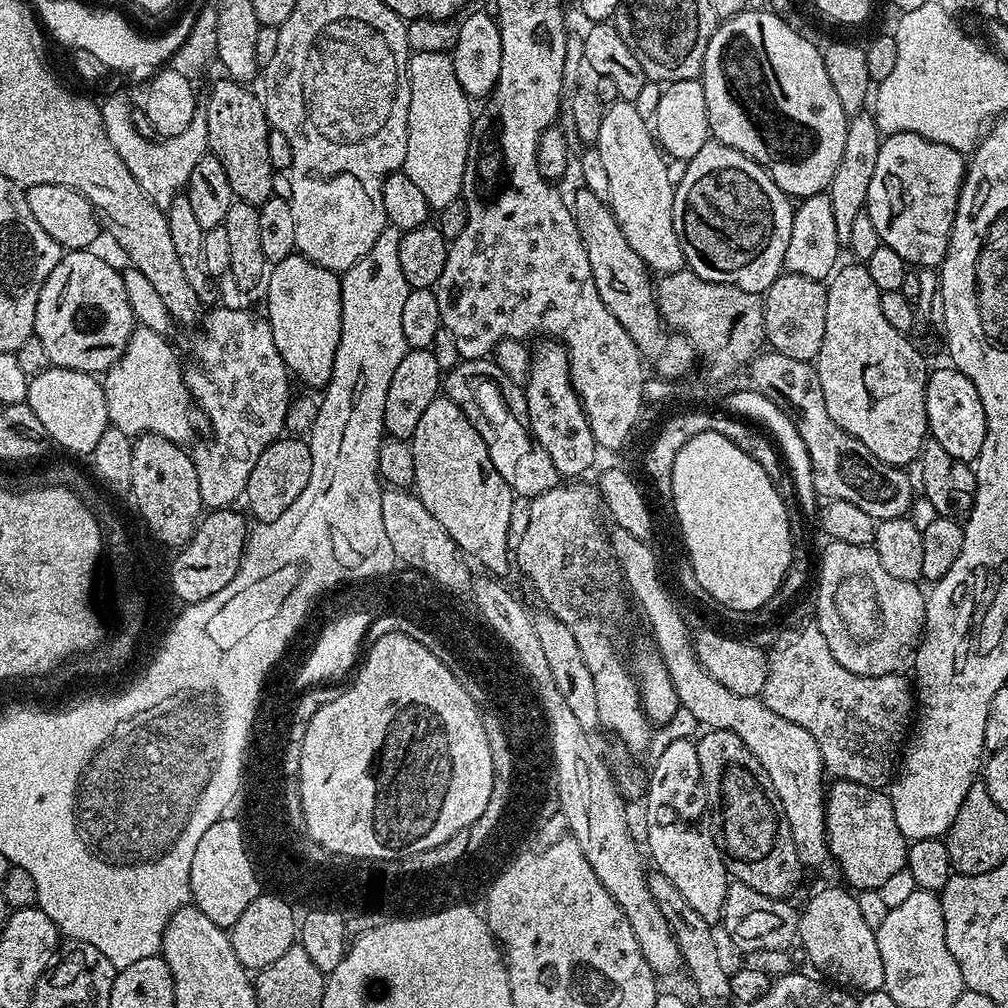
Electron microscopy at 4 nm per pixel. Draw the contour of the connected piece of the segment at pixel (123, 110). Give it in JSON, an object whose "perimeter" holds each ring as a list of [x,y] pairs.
{"perimeter":[[[112,92],[105,100],[99,101],[100,113],[102,114],[102,126],[106,126],[106,138],[110,138],[110,146],[114,146],[114,150],[118,150],[118,158],[122,158],[122,162],[126,164],[126,170],[134,176],[134,182],[138,182],[138,186],[142,186],[144,193],[159,206],[167,210],[170,202],[174,202],[174,198],[181,195],[187,189],[188,179],[194,170],[194,166],[198,166],[198,162],[209,151],[208,131],[206,130],[206,114],[203,110],[198,110],[194,114],[194,118],[190,122],[190,126],[186,126],[186,130],[182,130],[182,134],[177,136],[165,136],[162,142],[155,139],[138,134],[138,130],[134,130],[134,122],[132,121],[133,101],[128,101],[128,96],[124,92]]]}

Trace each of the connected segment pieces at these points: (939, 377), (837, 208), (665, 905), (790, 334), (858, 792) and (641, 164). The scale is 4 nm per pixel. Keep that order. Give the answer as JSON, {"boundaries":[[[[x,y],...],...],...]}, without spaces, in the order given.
{"boundaries":[[[[951,366],[933,367],[929,371],[926,382],[926,418],[931,439],[936,440],[938,446],[950,454],[950,458],[974,462],[980,457],[982,442],[986,442],[986,410],[982,410],[982,398],[978,398],[978,389],[974,382],[970,382],[970,378],[966,378],[966,374]]],[[[861,110],[849,119],[846,147],[842,150],[842,162],[834,170],[834,178],[826,189],[830,207],[834,209],[834,227],[838,230],[838,242],[846,246],[850,242],[850,229],[859,212],[865,211],[870,194],[870,178],[874,178],[874,165],[878,163],[878,150],[882,133],[876,125],[875,115]]],[[[652,870],[647,875],[650,891],[654,894],[654,899],[658,902],[663,917],[670,924],[670,930],[677,940],[683,967],[688,967],[688,976],[692,979],[697,994],[704,1000],[725,999],[727,1001],[732,994],[730,972],[729,969],[726,970],[720,965],[720,948],[716,945],[715,934],[712,933],[715,932],[713,925],[708,924],[706,918],[702,918],[702,914],[698,914],[698,910],[694,910],[694,906],[690,906],[690,902],[686,902],[686,898],[682,898],[678,886],[674,886],[674,882],[670,882],[670,878],[666,878],[666,874]]],[[[784,272],[768,287],[764,297],[764,339],[771,351],[786,354],[786,358],[815,361],[822,350],[822,334],[826,334],[825,281],[806,278],[802,274]]],[[[836,780],[827,789],[824,805],[824,832],[828,835],[828,855],[840,867],[844,875],[843,883],[852,890],[865,888],[883,889],[896,875],[905,871],[908,862],[909,841],[905,840],[902,830],[898,830],[898,822],[894,822],[894,806],[891,795],[887,791],[862,786],[858,782]]],[[[619,99],[604,109],[602,130],[598,130],[594,147],[602,154],[602,163],[610,177],[606,199],[622,230],[622,238],[630,242],[630,250],[634,250],[653,273],[679,272],[686,261],[672,221],[676,193],[674,176],[668,173],[669,161],[649,121],[648,124],[644,121],[643,114],[636,107],[635,103]]]]}

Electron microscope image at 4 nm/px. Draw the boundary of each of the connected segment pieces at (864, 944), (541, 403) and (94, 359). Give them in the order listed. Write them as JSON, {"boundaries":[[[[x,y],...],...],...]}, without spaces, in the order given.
{"boundaries":[[[[840,888],[820,891],[803,908],[800,915],[799,943],[802,942],[809,960],[818,969],[825,970],[833,983],[862,994],[881,991],[885,971],[878,951],[875,929],[863,920],[856,896],[851,891]]],[[[551,338],[541,339],[537,344],[540,345],[532,352],[532,369],[528,375],[528,383],[523,385],[532,436],[542,442],[542,450],[550,454],[557,477],[580,478],[583,477],[580,476],[583,472],[591,470],[598,445],[590,430],[590,422],[586,418],[582,402],[572,385],[568,349]]],[[[68,250],[38,294],[35,335],[42,342],[49,365],[103,374],[122,358],[132,337],[134,321],[126,298],[124,277],[92,250]]]]}

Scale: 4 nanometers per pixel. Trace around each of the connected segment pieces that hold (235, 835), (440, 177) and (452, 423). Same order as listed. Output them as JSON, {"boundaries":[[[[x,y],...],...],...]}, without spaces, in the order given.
{"boundaries":[[[[228,819],[214,822],[214,826],[202,834],[190,861],[191,903],[202,910],[210,922],[225,930],[231,930],[234,922],[242,918],[242,910],[246,910],[246,906],[250,906],[250,902],[254,902],[254,898],[262,892],[258,869],[248,851],[245,825]]],[[[412,52],[408,57],[410,110],[406,158],[402,171],[422,190],[426,202],[436,210],[461,199],[462,178],[468,161],[474,108],[458,84],[454,62],[447,52]]],[[[441,394],[426,406],[410,443],[414,454],[414,491],[422,506],[442,522],[442,530],[454,538],[465,557],[476,559],[492,572],[504,572],[508,564],[510,568],[508,531],[514,493],[494,468],[494,462],[490,462],[490,450],[470,418]]]]}

